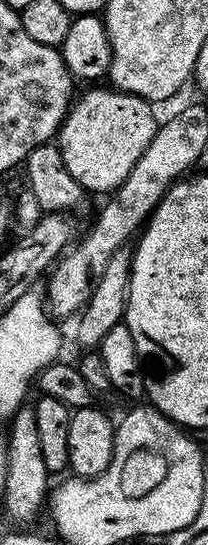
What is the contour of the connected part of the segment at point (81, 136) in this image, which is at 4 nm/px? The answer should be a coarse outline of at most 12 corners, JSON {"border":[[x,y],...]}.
{"border":[[89,87],[56,135],[82,190],[112,194],[155,132],[150,102]]}

